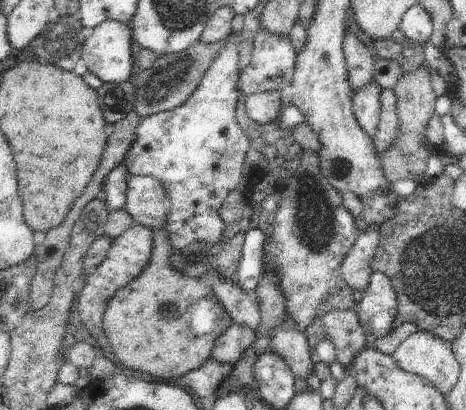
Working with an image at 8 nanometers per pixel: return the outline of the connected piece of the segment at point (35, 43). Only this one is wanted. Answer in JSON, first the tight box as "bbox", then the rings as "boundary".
{"bbox":[29,16,92,71],"boundary":[[[54,16],[45,29],[31,41],[29,49],[35,61],[73,71],[81,59],[83,43],[92,31],[83,27],[79,17]]]}

